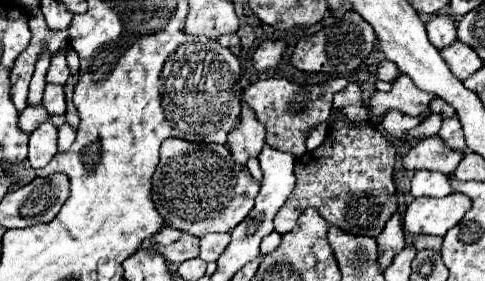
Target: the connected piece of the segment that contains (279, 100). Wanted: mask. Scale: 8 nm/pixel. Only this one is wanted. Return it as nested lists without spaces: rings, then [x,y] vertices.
[[[268,78],[250,84],[244,90],[244,102],[254,110],[258,120],[266,128],[266,142],[272,148],[294,154],[296,158],[306,152],[308,134],[322,122],[332,116],[332,98],[336,92],[346,88],[346,78],[332,78],[324,84],[306,84],[298,86],[286,78]]]

